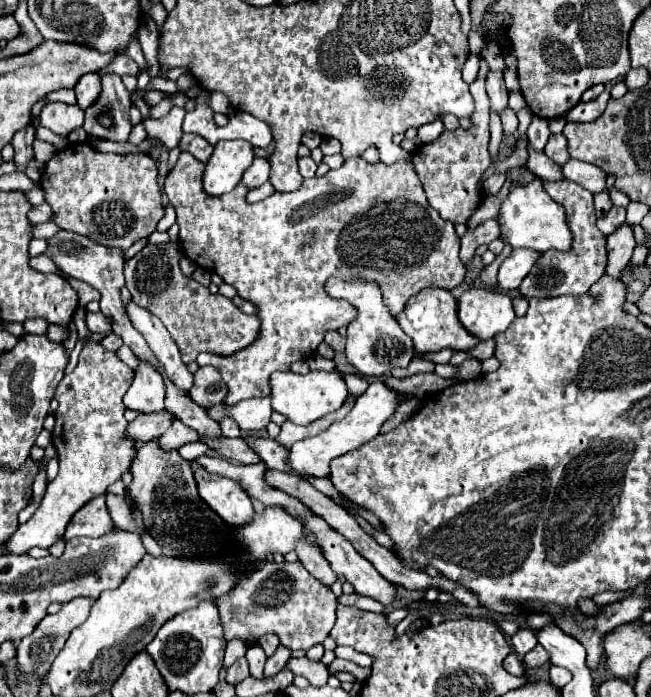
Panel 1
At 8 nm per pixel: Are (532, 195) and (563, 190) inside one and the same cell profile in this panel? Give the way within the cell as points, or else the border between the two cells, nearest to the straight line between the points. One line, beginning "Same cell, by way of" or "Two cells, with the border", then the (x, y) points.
Two cells, with the border (540, 179), (542, 180), (545, 192), (564, 208), (564, 217), (567, 221), (568, 231), (570, 231), (572, 236), (571, 245)

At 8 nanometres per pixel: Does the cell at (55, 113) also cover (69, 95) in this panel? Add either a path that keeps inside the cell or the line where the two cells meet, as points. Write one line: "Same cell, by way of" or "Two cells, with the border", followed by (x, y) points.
Two cells, with the border (45, 105), (55, 102), (64, 102), (65, 104), (70, 105), (75, 105), (76, 103)

